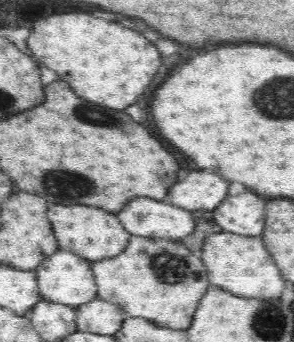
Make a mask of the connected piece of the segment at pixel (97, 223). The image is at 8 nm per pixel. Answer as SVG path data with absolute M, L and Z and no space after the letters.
M51 205L49 219L51 219L52 230L60 249L78 254L90 262L101 261L123 253L131 237L117 215L108 213L104 209L97 209L97 207Z

